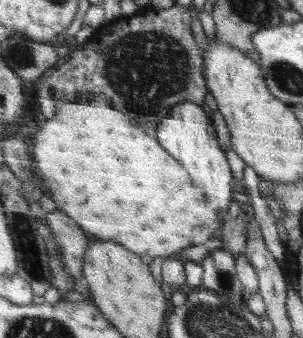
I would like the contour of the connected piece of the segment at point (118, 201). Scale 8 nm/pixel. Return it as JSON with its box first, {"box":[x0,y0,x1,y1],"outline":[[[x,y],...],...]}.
{"box":[32,94,225,259],"outline":[[[103,94],[62,105],[36,133],[34,144],[32,155],[38,183],[47,183],[59,209],[67,211],[85,231],[101,239],[115,239],[135,253],[168,259],[215,237],[225,223],[225,216],[211,211],[207,197],[193,183],[187,169],[157,141],[157,137],[137,129]]]}

